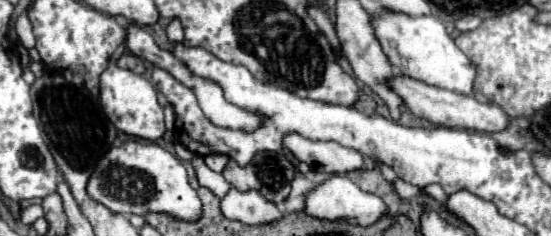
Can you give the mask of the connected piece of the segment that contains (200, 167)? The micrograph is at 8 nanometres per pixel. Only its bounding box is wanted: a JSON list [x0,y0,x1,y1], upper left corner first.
[192,155,232,197]

